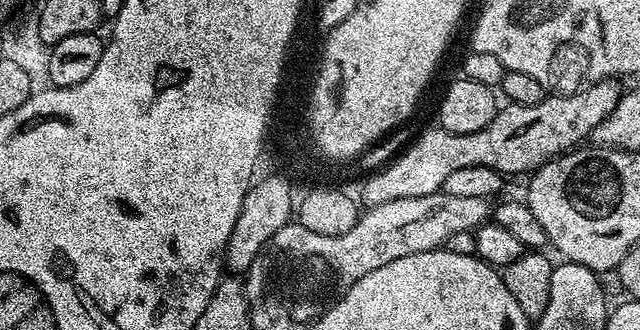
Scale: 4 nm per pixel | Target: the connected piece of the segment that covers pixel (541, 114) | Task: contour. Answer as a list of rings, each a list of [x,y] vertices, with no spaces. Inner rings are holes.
[[[617,79],[601,80],[592,86],[574,92],[571,96],[547,95],[536,106],[507,103],[480,130],[472,134],[456,134],[433,126],[427,132],[413,137],[385,166],[367,175],[361,199],[367,205],[392,202],[396,198],[420,198],[424,194],[442,191],[444,178],[464,166],[492,166],[503,174],[509,172],[533,173],[563,152],[569,152],[589,137],[616,110],[624,91]]]

